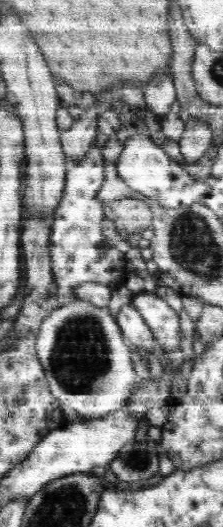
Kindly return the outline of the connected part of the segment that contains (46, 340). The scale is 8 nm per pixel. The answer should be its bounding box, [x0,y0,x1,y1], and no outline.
[36,298,140,418]

